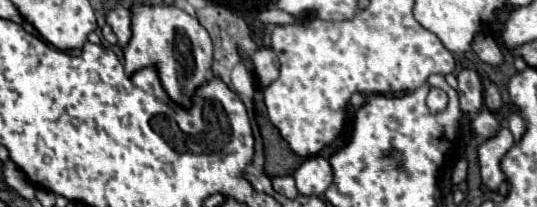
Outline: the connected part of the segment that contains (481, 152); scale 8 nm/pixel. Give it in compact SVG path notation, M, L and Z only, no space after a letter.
M500 128L496 132L496 136L488 138L480 148L478 148L478 156L480 156L480 174L482 174L482 182L486 184L488 190L498 190L498 186L506 180L502 170L500 170L500 160L502 156L512 148L514 138L510 134L508 128Z

